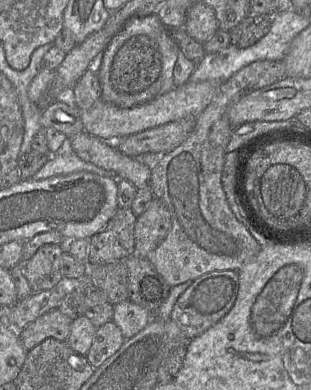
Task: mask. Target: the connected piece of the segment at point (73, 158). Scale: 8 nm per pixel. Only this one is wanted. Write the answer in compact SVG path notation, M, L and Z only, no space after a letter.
M67 150L62 155L50 157L47 163L30 180L40 181L80 171L113 177L111 173L100 170L96 165L82 160L73 150Z

